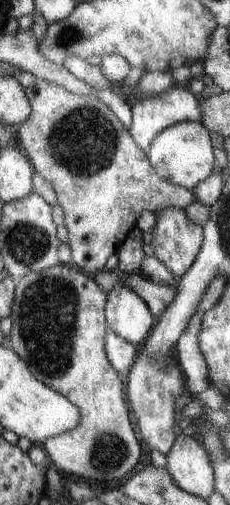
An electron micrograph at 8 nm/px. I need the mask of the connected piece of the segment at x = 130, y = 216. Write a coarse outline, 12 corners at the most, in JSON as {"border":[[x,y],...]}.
{"border":[[37,80],[18,128],[72,253],[106,266],[144,211],[184,210],[100,99]]}

